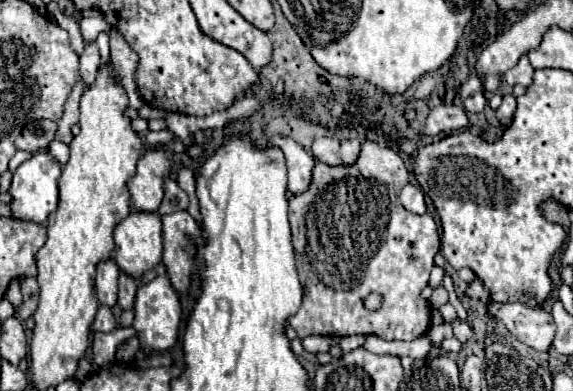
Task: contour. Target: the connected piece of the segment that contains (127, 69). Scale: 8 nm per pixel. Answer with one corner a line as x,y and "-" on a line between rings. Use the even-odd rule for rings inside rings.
109,30
109,44
111,44
111,60
113,70
117,70
117,78
121,78
121,88
125,90
129,98
129,106
139,110
143,106
143,100
137,92
137,86
133,82
133,74
137,70
137,54
129,48
129,44
123,40
123,36
115,30

